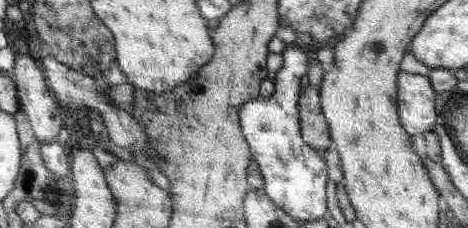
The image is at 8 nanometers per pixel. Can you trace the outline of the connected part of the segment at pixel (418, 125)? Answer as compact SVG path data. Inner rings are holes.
M401 71L398 74L399 120L412 135L433 130L439 114L436 113L435 92L431 79L420 74Z

